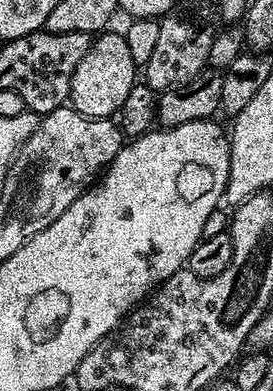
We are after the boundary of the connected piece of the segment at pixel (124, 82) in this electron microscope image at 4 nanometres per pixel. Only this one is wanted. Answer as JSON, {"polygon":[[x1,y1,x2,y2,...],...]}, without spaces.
{"polygon":[[100,33,92,41,89,52,85,52,85,56,81,56,81,64,77,64,77,72,73,72,69,102,86,118,118,115,121,104,125,104,125,99,129,97,129,88,133,88,137,81,137,67,133,55,129,53,129,44,125,44,122,33,111,33]]}

